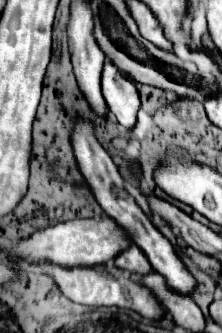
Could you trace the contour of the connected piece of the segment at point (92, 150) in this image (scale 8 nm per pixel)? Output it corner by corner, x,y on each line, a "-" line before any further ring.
76,120
76,124
74,124
74,136
72,136
72,146
74,146
74,152
76,152
76,160
78,160
80,172
86,178
88,186
92,188
94,198
102,206
104,214
108,214
110,218
114,218
122,228
126,228
130,232
132,242
146,254
146,258
152,264
152,268
156,272
160,272
164,276
164,280
168,280
168,288
176,288
176,292
184,292
186,296
192,296
192,292
196,290
194,276
188,272
188,268
184,266
184,262
178,258
174,246
152,226
150,218
142,212
142,208
136,204
136,200
126,192
124,178
120,176
120,172
118,172
116,164
112,162
110,154
94,138
90,122

